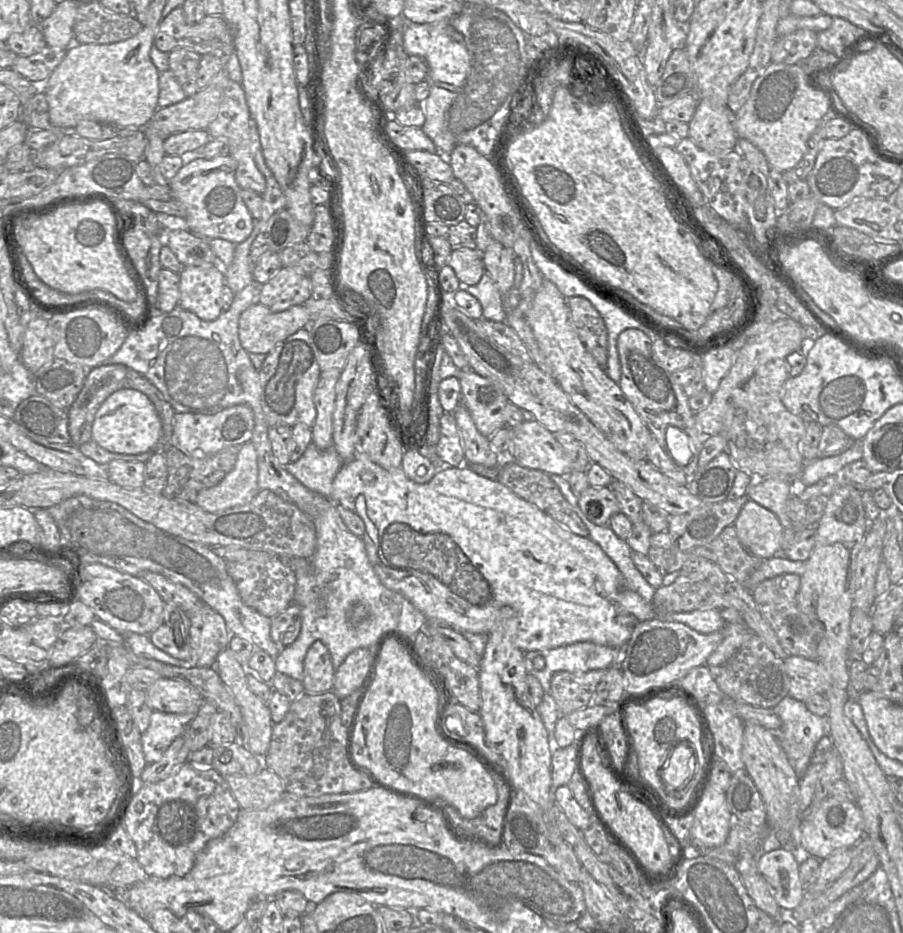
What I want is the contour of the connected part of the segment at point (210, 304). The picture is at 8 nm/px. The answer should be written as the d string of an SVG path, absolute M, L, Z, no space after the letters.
M185 266L179 273L179 306L204 321L216 320L222 310L225 273L220 267Z

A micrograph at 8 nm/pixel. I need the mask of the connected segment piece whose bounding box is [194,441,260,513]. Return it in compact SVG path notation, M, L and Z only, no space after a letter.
M251 441L240 446L234 468L224 479L214 487L200 491L195 499L195 504L211 513L244 505L256 497L260 489L258 486L258 456Z

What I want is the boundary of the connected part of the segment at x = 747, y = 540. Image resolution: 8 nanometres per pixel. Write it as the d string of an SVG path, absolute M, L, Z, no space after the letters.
M748 499L733 526L745 549L760 559L768 559L780 550L784 527L770 510Z

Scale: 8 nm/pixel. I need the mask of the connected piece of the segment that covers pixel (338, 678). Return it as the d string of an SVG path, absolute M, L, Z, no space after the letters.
M369 648L352 651L335 671L332 691L340 698L351 695L362 687L375 670L376 652Z

